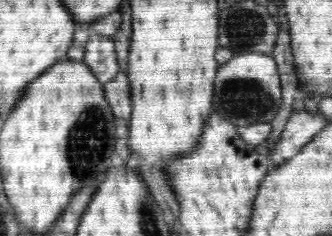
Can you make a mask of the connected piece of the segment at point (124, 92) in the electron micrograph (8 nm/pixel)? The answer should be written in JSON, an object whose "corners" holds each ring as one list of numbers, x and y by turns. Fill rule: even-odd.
{"corners":[[122,71,118,75,103,84,104,98,110,106,116,118,128,120,132,113,132,100,130,93,130,81,127,73]]}

